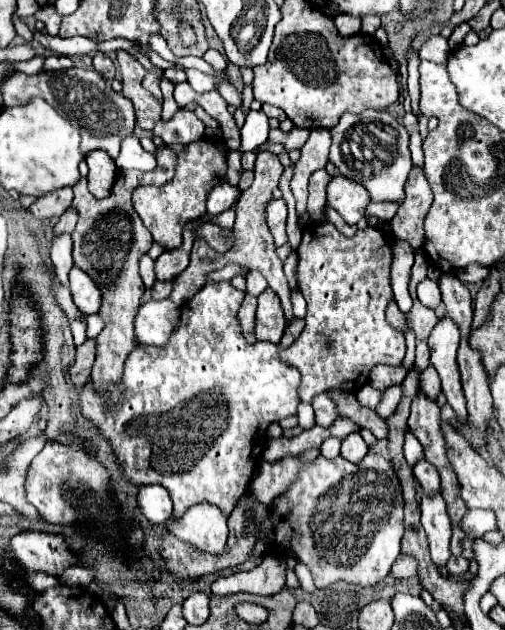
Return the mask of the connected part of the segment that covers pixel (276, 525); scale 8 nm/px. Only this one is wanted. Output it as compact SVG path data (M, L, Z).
M368 452L358 464L352 464L342 456L328 460L320 454L298 472L298 478L284 494L272 500L272 506L274 510L270 510L266 534L258 538L258 546L254 546L250 556L258 558L270 550L286 552L308 566L316 588L328 588L340 580L356 586L376 586L390 574L390 566L400 554L400 538L404 534L404 500L400 480L394 474L392 464L374 452Z

